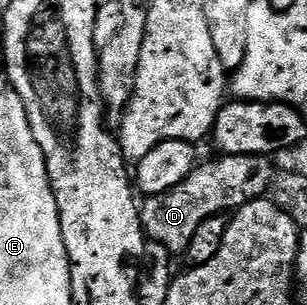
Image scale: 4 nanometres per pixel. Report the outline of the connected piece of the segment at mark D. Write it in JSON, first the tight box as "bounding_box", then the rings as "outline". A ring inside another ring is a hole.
{"bounding_box":[142,155,277,254],"outline":[[[220,155],[218,159],[211,160],[208,164],[200,163],[181,183],[173,186],[173,190],[169,190],[165,194],[148,196],[142,201],[143,231],[154,243],[165,246],[173,254],[186,253],[193,233],[196,232],[197,226],[201,226],[201,222],[205,222],[205,218],[238,210],[249,202],[264,199],[272,191],[277,175],[277,168],[271,165],[272,157]]]}

